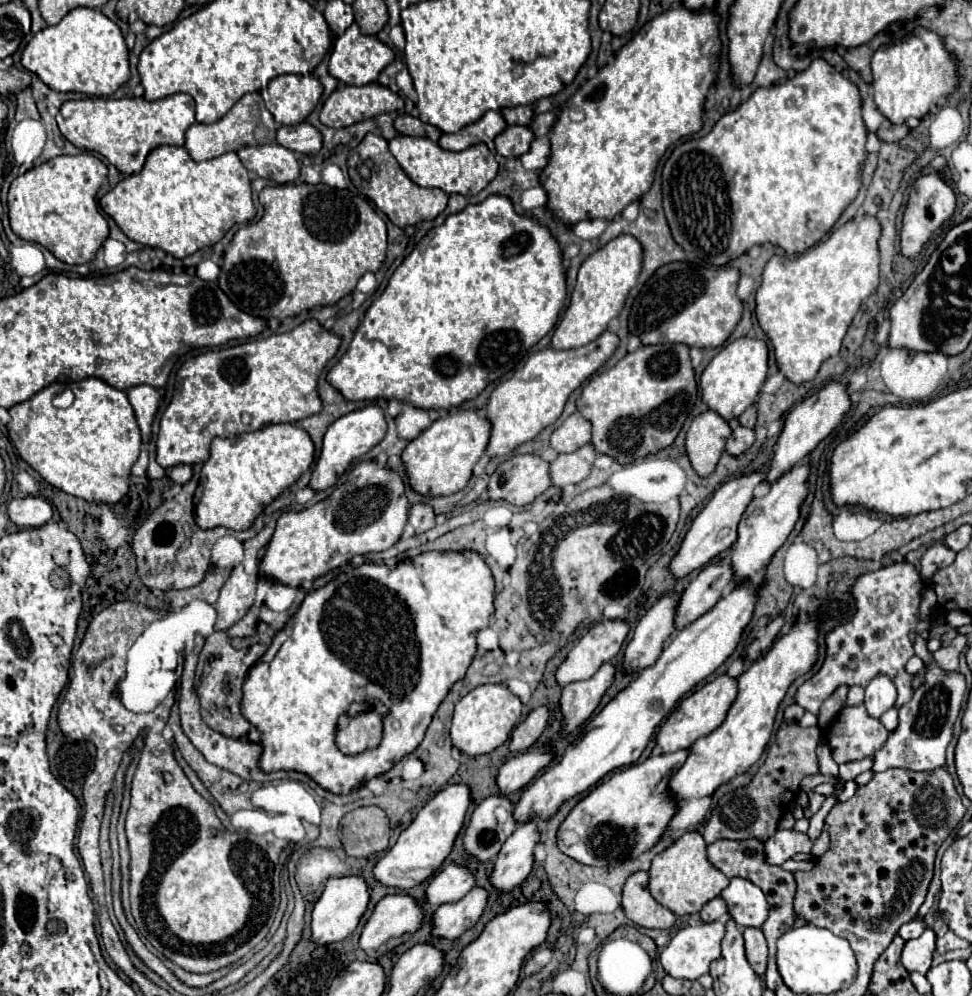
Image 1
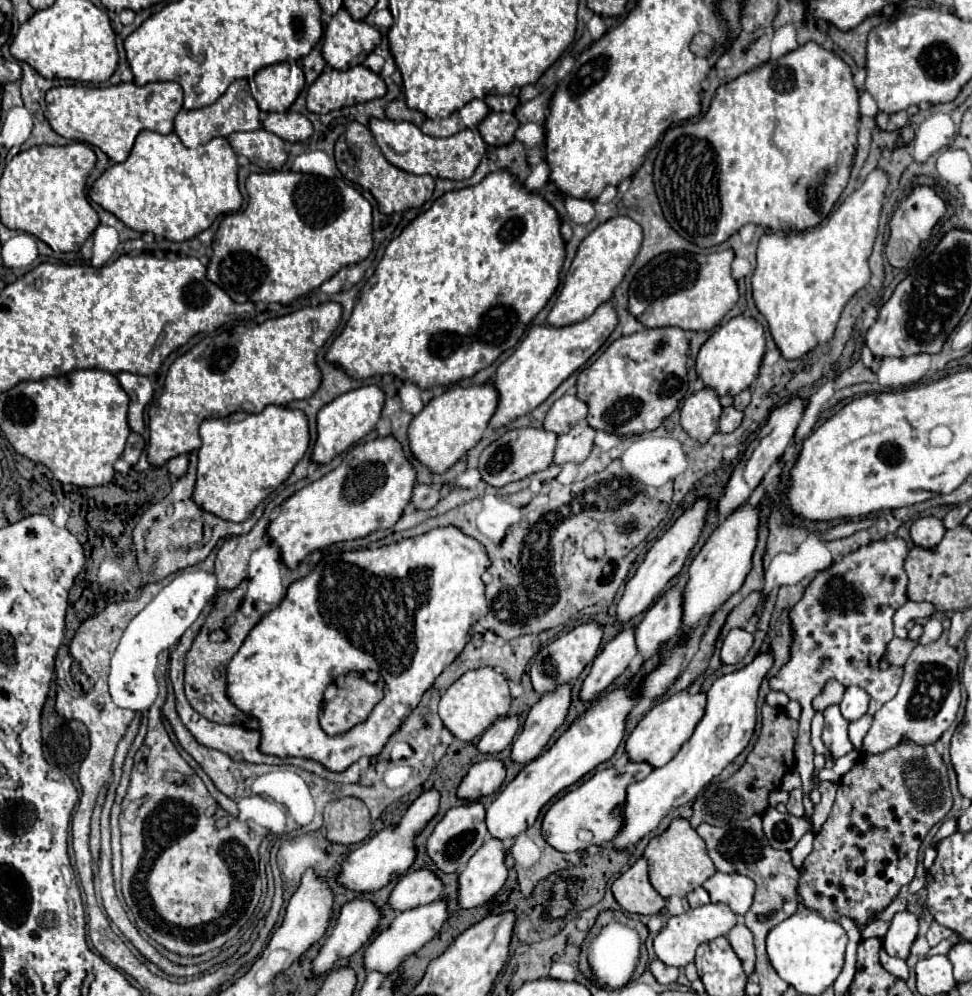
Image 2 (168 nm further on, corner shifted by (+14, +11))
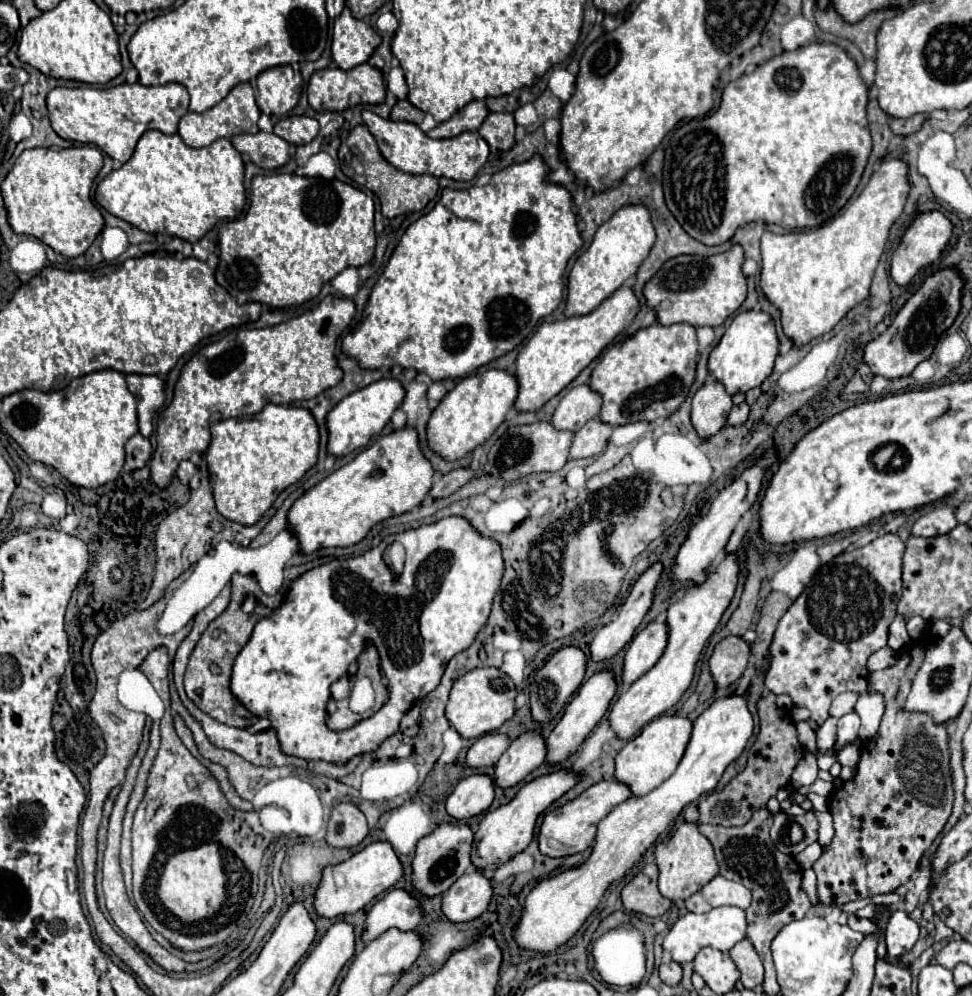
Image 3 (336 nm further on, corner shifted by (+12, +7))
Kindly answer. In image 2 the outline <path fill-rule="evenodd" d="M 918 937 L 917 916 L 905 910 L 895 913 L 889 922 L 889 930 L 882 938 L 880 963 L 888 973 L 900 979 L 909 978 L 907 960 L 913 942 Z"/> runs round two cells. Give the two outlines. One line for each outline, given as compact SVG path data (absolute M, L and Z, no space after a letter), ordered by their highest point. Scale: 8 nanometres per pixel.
M905 910L895 913L889 922L889 930L882 938L882 948L891 957L907 960L913 942L918 937L917 916Z
M883 948L880 949L880 963L888 973L904 980L909 978L909 968L906 961L898 957L891 957Z

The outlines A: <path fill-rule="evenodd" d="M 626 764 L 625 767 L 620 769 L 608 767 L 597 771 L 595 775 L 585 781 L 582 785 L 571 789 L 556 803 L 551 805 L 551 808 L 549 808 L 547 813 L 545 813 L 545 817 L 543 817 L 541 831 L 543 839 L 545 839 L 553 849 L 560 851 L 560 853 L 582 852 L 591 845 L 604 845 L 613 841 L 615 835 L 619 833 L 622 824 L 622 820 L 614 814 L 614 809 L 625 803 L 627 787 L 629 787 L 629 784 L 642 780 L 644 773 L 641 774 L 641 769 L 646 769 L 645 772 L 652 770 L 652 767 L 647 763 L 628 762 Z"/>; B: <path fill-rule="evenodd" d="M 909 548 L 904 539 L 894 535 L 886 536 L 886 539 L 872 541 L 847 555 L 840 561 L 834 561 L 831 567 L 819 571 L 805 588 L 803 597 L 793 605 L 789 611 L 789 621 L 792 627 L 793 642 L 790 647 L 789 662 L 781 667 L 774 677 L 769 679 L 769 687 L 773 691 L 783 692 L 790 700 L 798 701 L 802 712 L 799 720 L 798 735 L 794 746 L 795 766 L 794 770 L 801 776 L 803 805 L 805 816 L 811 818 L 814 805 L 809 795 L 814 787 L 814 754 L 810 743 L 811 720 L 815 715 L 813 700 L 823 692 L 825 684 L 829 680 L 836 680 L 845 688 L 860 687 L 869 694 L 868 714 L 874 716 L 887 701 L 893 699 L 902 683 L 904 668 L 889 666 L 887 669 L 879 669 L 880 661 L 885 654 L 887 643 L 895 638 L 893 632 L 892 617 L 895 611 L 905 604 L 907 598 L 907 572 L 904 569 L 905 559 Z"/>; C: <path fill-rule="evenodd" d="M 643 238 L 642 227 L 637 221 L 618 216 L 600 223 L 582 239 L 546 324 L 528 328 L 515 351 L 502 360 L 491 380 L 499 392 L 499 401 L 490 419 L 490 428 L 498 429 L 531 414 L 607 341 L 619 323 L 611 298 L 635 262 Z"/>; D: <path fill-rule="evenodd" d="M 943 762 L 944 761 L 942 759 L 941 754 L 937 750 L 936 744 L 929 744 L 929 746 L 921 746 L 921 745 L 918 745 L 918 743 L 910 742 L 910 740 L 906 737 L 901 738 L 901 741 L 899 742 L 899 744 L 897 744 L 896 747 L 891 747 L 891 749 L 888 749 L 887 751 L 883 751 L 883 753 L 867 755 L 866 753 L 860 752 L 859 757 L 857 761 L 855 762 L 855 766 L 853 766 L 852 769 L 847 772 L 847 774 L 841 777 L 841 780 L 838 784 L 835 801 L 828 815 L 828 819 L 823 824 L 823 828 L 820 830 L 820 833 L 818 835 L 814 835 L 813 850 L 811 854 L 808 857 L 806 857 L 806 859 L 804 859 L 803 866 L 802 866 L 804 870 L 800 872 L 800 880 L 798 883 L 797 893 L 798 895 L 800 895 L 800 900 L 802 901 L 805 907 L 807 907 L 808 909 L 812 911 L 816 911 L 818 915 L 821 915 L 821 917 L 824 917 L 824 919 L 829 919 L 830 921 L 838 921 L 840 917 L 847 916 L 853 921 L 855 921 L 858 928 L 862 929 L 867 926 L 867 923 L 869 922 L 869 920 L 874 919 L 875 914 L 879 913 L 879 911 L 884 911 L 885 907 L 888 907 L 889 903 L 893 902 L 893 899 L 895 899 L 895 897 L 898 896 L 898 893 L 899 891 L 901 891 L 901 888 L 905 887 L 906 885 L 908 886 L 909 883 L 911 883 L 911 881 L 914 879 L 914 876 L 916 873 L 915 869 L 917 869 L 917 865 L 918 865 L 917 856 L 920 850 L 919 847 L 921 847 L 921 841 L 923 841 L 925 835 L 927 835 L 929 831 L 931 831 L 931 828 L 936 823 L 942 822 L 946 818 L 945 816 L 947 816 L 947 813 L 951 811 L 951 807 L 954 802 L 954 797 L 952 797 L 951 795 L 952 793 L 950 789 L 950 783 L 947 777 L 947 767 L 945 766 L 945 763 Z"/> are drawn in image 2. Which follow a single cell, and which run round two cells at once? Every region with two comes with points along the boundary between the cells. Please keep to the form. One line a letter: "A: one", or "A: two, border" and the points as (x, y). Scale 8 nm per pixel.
A: one
B: one
C: two, border (610, 300), (606, 300), (589, 316), (577, 322), (563, 326), (546, 324)
D: one

